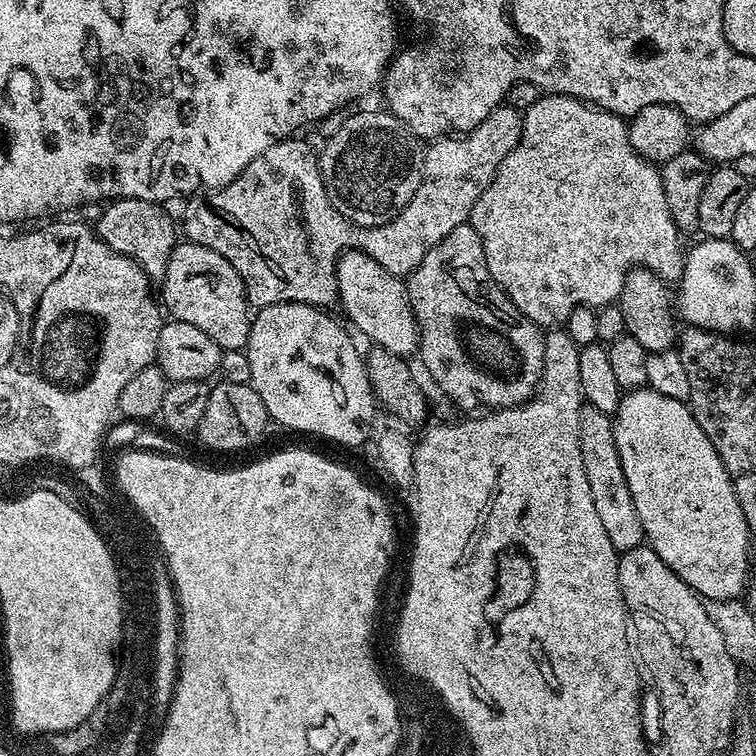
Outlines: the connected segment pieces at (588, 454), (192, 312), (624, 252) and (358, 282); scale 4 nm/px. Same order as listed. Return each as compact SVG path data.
M585 404L580 410L578 442L582 446L582 466L586 466L586 482L590 485L590 498L598 510L598 519L617 553L634 550L645 543L642 522L638 522L638 510L634 510L634 498L630 498L630 486L622 471L622 458L618 458L618 442L614 442L613 417L609 413Z
M187 242L177 243L176 249L170 254L162 287L162 304L171 319L198 326L198 330L210 334L210 338L214 338L222 350L247 349L252 322L242 278L226 259L214 254L214 250Z
M541 94L529 109L522 112L522 138L506 158L502 158L502 166L494 174L490 186L482 190L482 198L474 202L474 210L470 217L472 229L482 238L482 250L486 254L486 266L494 278L494 282L514 302L514 306L530 322L540 325L541 329L552 330L557 326L563 326L570 318L570 314L578 306L587 308L602 308L606 304L615 304L620 299L620 291L624 285L624 279L633 268L648 268L654 275L659 276L665 282L679 281L684 272L684 258L686 244L680 241L681 229L676 227L674 218L670 214L670 208L666 202L666 192L662 190L662 178L660 168L651 160L642 158L630 146L628 126L623 116L604 112L603 109L593 107L581 100L575 100L572 96L558 96L555 94Z
M348 249L336 264L336 295L339 307L344 307L348 315L347 323L366 339L373 340L371 343L375 347L405 358L417 351L420 332L408 301L408 285L401 277L390 274L386 266L378 266L378 262L371 260L365 252Z

